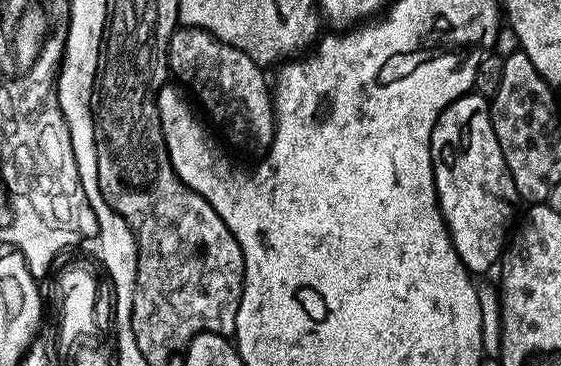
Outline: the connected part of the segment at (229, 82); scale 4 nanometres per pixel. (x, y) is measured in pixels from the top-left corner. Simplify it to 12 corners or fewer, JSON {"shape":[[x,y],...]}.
{"shape":[[202,28],[175,29],[171,75],[225,138],[274,140],[265,69]]}

